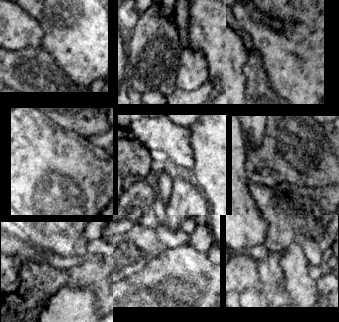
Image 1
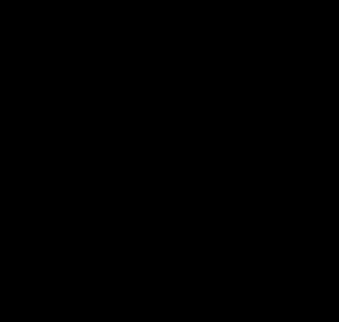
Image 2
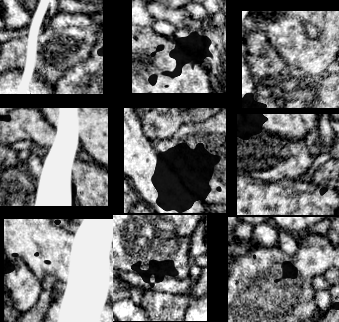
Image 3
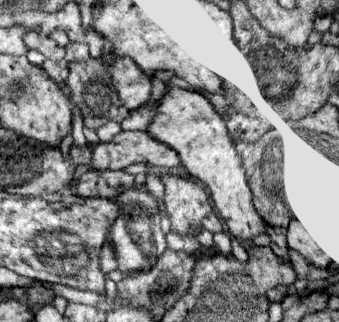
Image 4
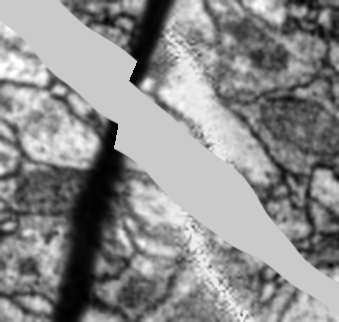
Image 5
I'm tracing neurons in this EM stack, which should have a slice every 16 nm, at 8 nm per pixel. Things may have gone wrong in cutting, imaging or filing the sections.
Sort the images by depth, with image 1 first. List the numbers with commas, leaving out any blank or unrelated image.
1, 3, 4, 5

